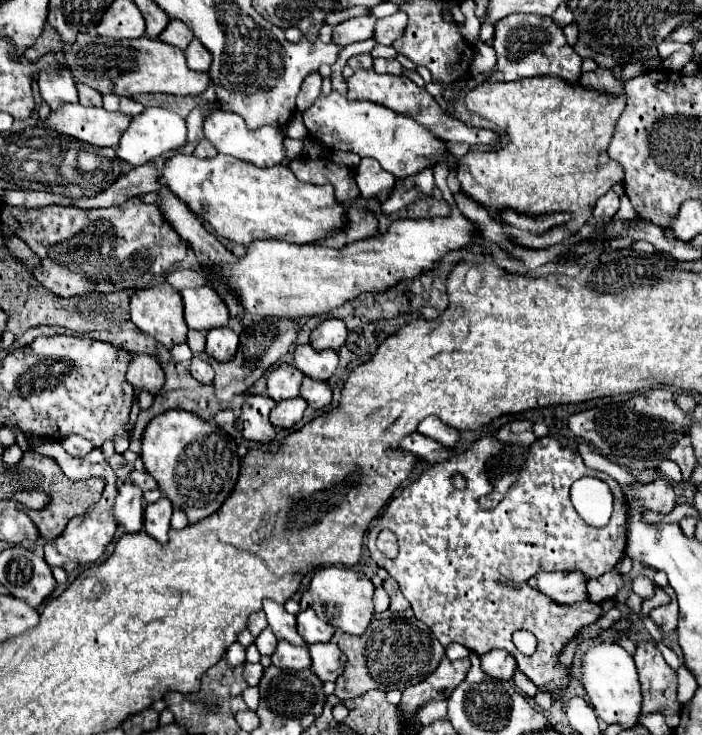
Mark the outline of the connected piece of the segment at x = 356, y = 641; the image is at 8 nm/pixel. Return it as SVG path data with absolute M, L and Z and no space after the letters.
M410 617L410 619L374 619L366 633L362 635L346 635L342 633L338 639L338 647L348 657L346 669L342 677L336 679L334 695L338 699L354 699L362 697L370 689L400 689L404 691L408 685L420 683L430 675L444 657L444 647L426 627L426 623Z

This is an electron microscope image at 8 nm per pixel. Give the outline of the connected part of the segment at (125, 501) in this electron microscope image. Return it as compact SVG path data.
M124 481L114 505L114 517L118 525L122 525L126 533L138 533L142 531L142 515L144 515L144 503L140 487L134 487L134 483Z

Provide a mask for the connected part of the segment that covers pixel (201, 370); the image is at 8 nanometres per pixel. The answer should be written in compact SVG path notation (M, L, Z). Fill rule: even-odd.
M192 357L192 361L190 361L190 375L196 381L200 381L202 385L210 385L212 379L214 379L214 369L206 361L202 361L200 357Z

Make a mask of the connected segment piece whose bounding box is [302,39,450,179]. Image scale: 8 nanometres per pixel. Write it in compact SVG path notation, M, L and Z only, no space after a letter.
M374 39L362 41L348 45L346 49L342 47L338 53L336 63L332 65L332 93L324 96L320 95L310 109L302 113L304 125L312 137L328 145L330 149L340 149L340 151L352 151L360 157L372 157L376 159L382 169L390 171L396 179L404 179L410 175L418 175L426 167L434 167L440 161L450 163L450 149L442 139L438 139L432 131L416 123L414 119L394 113L382 105L369 101L350 101L346 97L346 81L342 77L342 67L346 61L358 53L368 53L376 45Z

